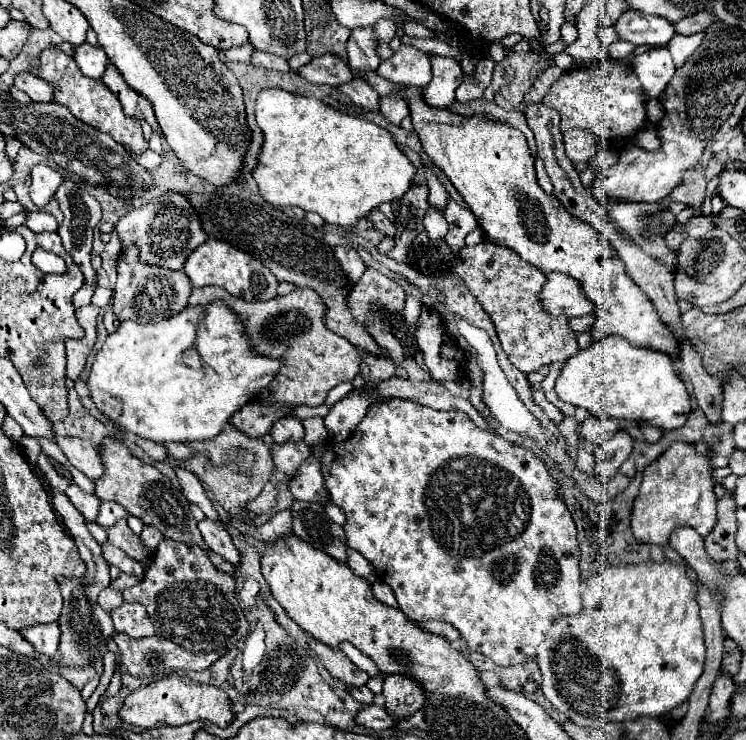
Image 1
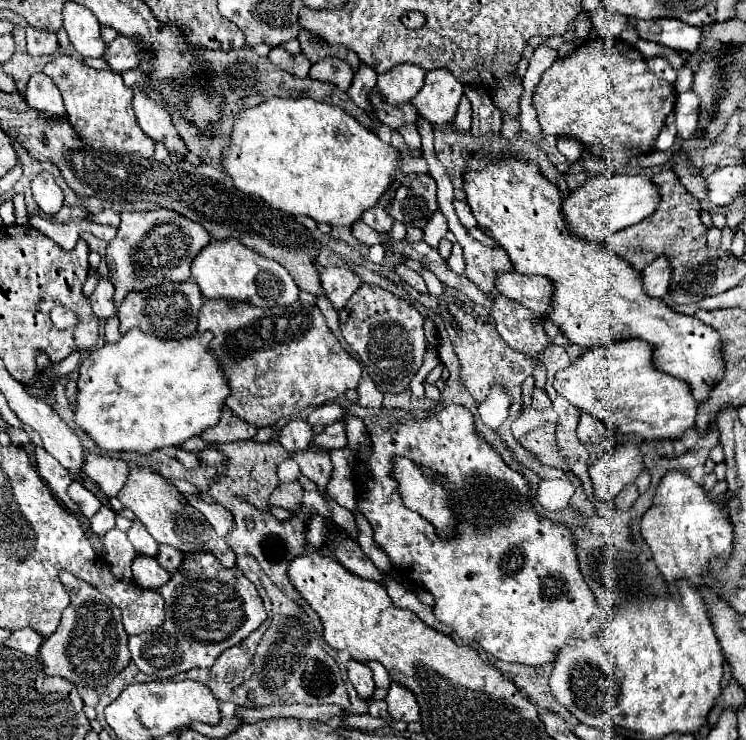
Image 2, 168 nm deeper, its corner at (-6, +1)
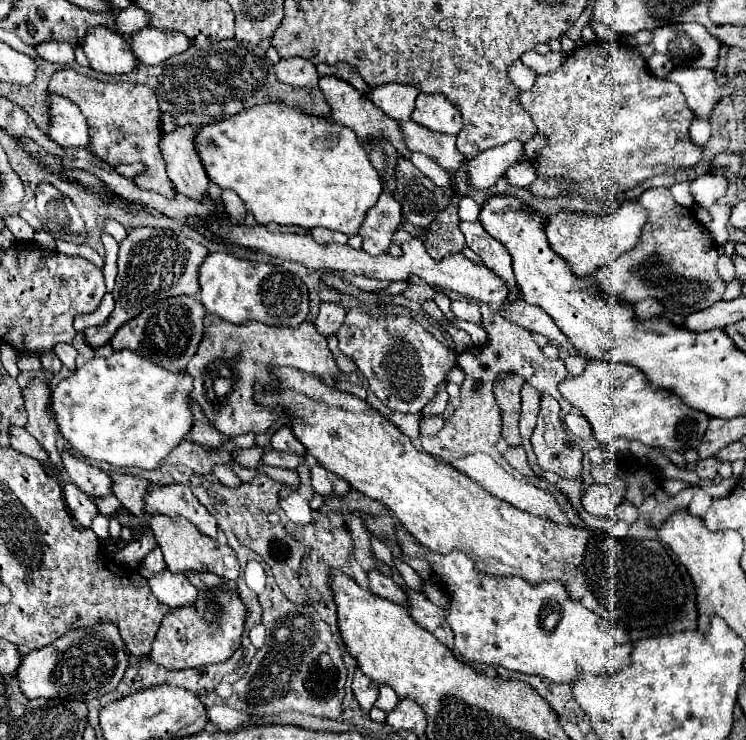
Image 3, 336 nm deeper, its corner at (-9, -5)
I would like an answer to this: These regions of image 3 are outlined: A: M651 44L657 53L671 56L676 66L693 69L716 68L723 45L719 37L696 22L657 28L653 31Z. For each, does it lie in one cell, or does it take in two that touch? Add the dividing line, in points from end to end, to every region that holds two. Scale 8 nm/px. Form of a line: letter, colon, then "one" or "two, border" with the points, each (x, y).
A: one

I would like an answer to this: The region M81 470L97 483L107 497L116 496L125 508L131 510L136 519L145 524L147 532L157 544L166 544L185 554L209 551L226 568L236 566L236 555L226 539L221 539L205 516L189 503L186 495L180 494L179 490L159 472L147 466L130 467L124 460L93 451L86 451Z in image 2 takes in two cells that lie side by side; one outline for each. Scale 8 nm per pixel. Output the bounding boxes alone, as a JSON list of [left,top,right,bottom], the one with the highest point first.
[[81,451,130,497],[116,466,236,568]]

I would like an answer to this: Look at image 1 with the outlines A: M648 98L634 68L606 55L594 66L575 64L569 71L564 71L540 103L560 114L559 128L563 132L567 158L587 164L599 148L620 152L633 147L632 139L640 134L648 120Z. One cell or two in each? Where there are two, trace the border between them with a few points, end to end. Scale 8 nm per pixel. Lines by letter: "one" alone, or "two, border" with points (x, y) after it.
A: two, border (563, 132), (568, 128), (588, 130), (596, 138), (598, 148)

